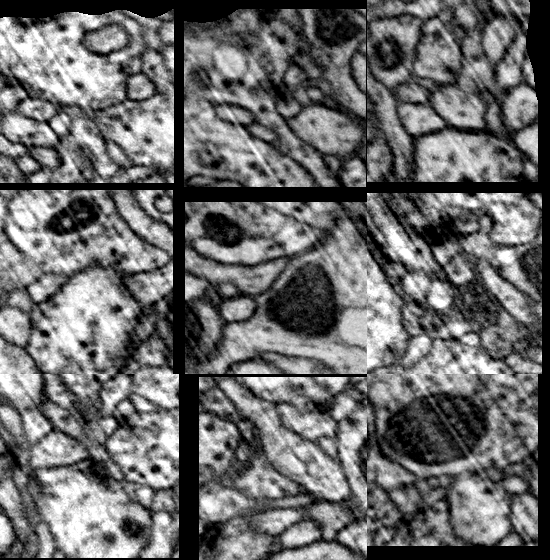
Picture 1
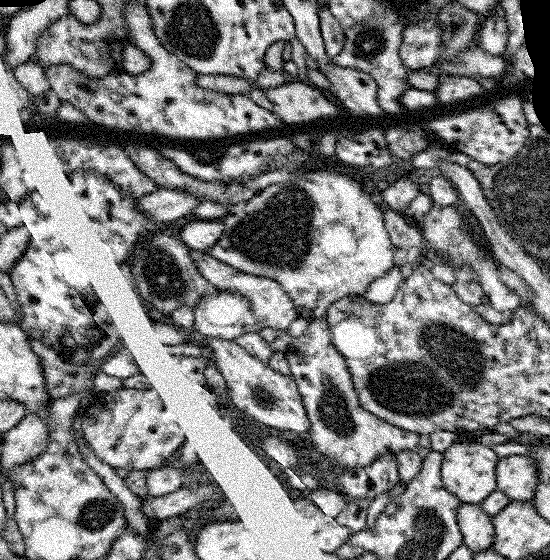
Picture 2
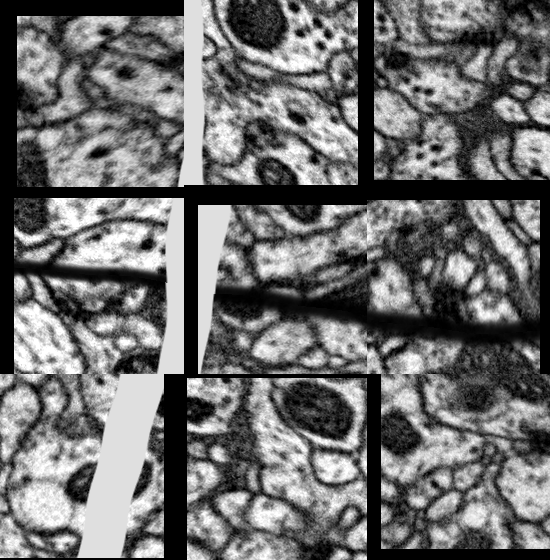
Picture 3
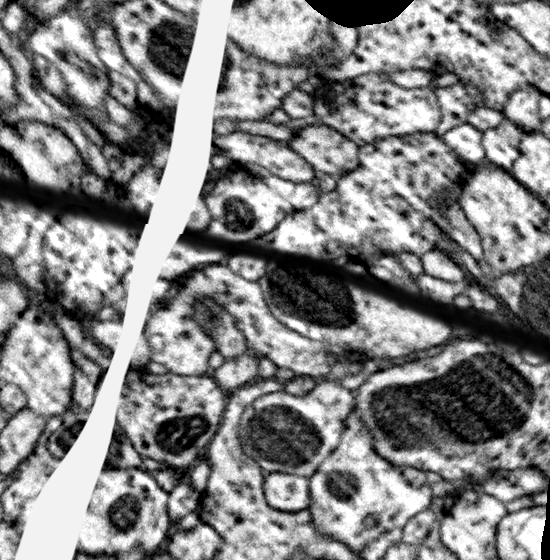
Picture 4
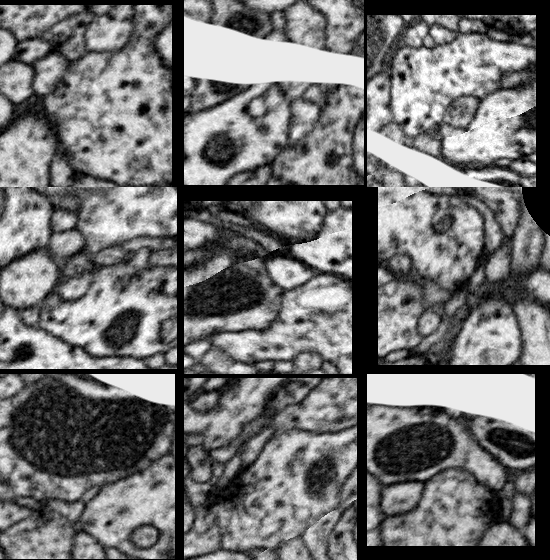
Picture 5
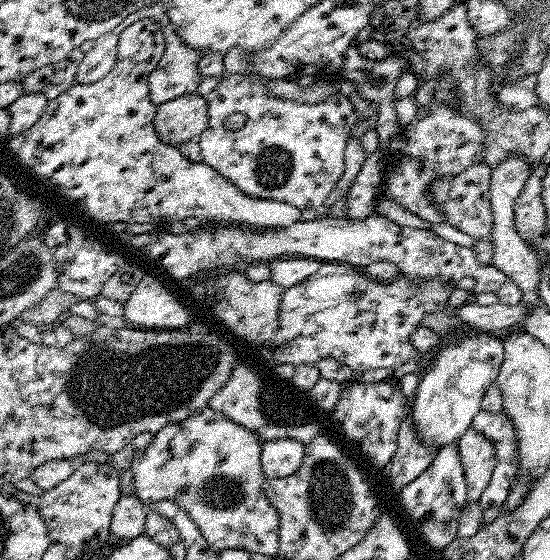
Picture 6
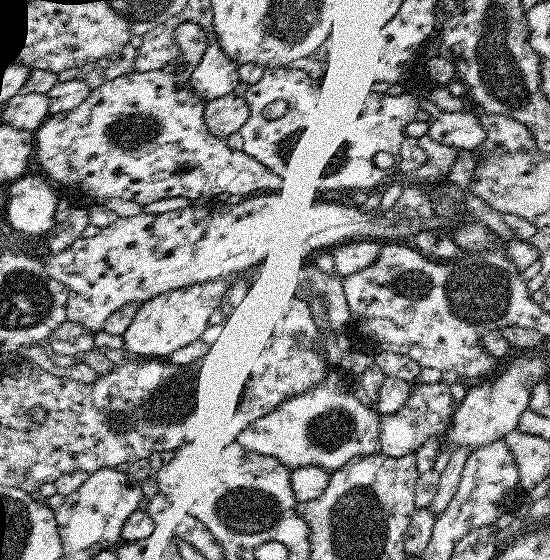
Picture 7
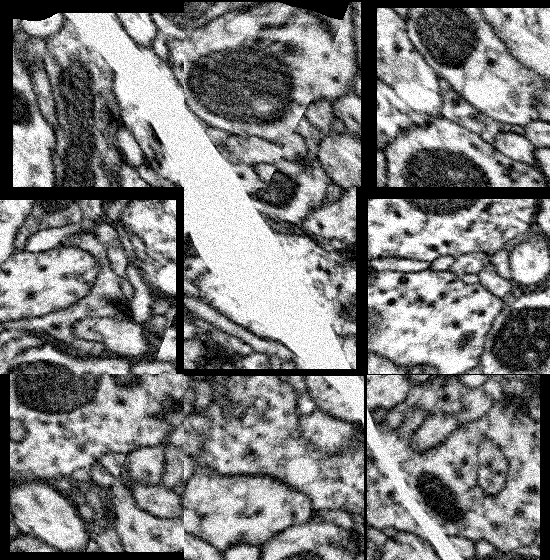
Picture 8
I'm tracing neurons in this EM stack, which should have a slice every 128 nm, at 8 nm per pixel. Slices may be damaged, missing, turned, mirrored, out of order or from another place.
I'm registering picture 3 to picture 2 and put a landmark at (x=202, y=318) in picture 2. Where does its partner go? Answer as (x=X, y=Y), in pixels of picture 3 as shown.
(x=266, y=331)

